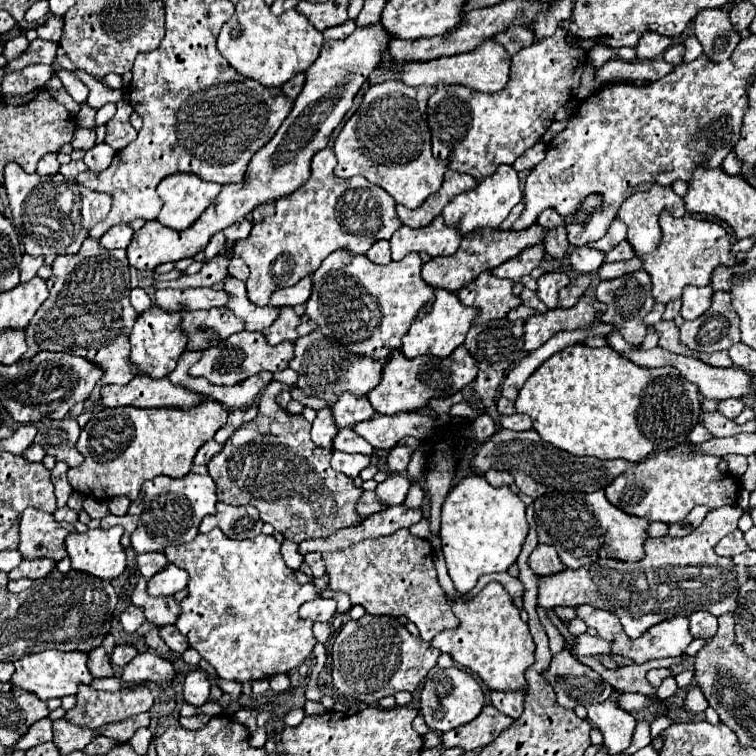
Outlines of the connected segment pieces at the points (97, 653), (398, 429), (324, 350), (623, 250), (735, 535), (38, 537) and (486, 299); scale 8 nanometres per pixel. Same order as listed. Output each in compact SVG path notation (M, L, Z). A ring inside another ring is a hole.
M107 633L103 643L89 653L89 669L91 669L93 677L109 677L109 675L113 675L113 669L111 669L111 663L109 663L113 647L115 647L115 639L113 639L111 633Z
M417 413L375 415L373 419L353 425L353 431L365 437L373 447L389 449L405 435L411 435L415 439L429 437L435 431L435 419Z
M313 331L295 341L295 359L291 361L289 367L299 375L299 381L297 381L299 389L303 389L307 395L321 397L331 405L337 401L339 393L343 391L351 391L357 397L367 395L375 385L379 385L383 363L385 363L383 359L375 361L369 357L355 357L353 353L349 359L349 353L345 349L333 345L323 333Z
M621 241L615 249L611 249L607 255L605 255L605 263L615 263L615 261L623 261L623 259L631 259L635 257L635 251L631 247L629 241Z
M735 529L733 533L729 533L729 535L725 535L717 545L715 545L715 553L717 555L723 555L723 557L733 557L733 555L737 555L737 553L743 553L743 551L747 551L749 547L747 547L747 543L745 543L745 539L743 539L743 531L739 531L739 529Z
M27 507L21 517L19 551L23 553L23 559L47 557L53 561L61 561L63 557L67 557L63 541L73 531L75 527L71 523L55 521L53 513Z
M483 271L477 279L459 289L461 303L473 305L479 309L475 323L501 319L509 313L509 309L521 305L521 297L513 293L515 283L509 279L501 279L491 271Z

